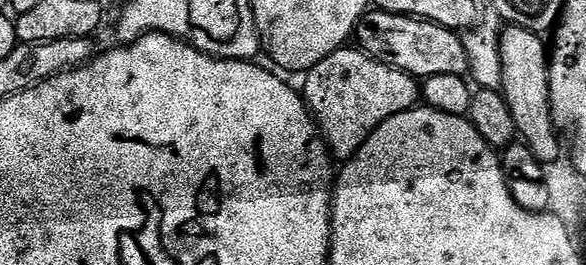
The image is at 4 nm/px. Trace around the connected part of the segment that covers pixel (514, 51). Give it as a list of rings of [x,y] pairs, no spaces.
[[[508,25],[507,31],[497,38],[499,55],[503,65],[501,93],[513,112],[513,124],[518,137],[544,164],[559,158],[559,138],[557,127],[551,115],[551,93],[549,92],[549,46],[542,42],[536,31],[521,26]]]

